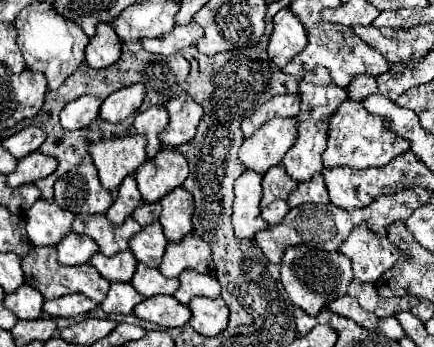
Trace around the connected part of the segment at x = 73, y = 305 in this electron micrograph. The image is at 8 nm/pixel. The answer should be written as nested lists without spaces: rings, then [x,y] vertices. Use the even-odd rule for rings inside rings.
[[[80,293],[64,295],[64,297],[58,297],[58,299],[52,299],[52,301],[44,303],[44,311],[50,317],[64,317],[64,319],[90,313],[96,307],[98,307],[96,303],[92,303],[86,295],[80,295]]]

